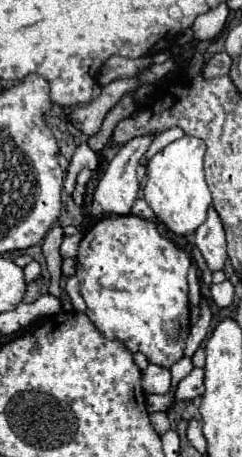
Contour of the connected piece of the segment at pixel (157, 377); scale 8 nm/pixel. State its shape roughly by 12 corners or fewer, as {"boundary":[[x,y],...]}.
{"boundary":[[148,365],[142,375],[144,393],[164,395],[170,371]]}

